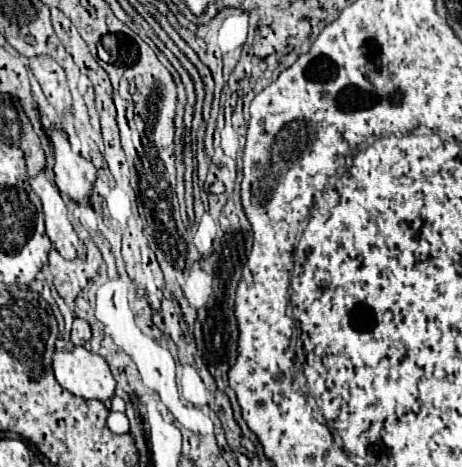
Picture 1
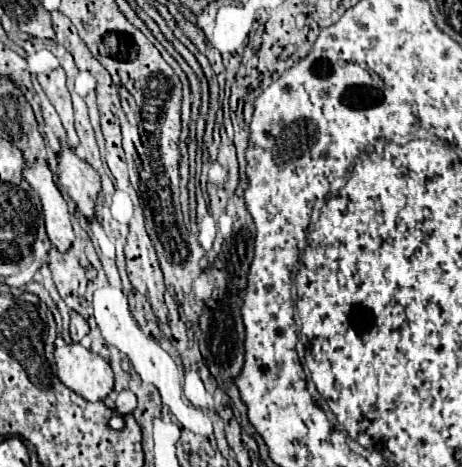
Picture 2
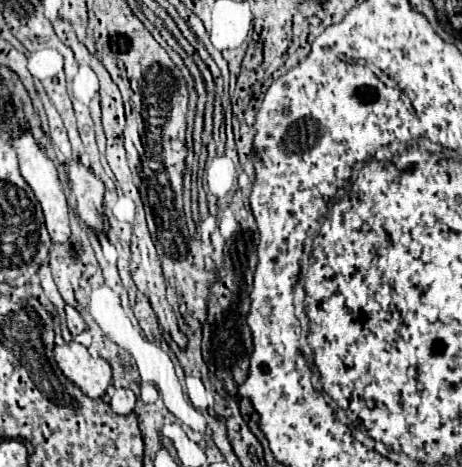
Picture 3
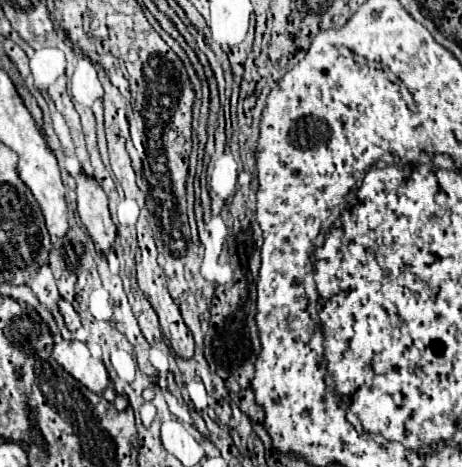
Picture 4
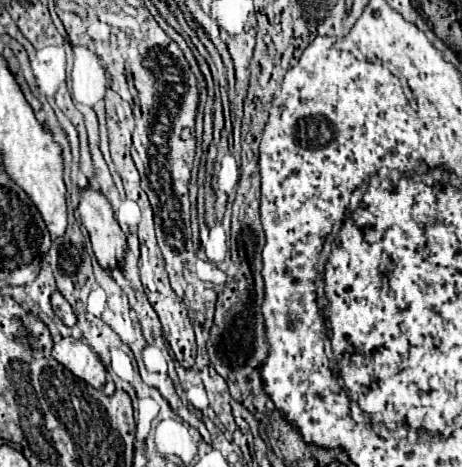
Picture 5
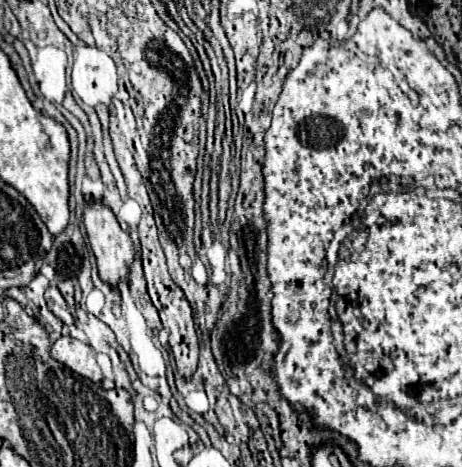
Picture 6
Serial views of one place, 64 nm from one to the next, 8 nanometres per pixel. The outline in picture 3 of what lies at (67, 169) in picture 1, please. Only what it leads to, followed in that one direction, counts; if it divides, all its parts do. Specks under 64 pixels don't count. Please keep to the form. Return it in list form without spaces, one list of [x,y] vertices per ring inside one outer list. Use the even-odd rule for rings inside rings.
[[[70,162],[68,166],[68,180],[72,182],[72,192],[78,200],[78,216],[80,220],[94,232],[108,232],[108,218],[104,214],[102,198],[104,198],[104,184],[98,180],[92,170],[84,168],[80,162]]]

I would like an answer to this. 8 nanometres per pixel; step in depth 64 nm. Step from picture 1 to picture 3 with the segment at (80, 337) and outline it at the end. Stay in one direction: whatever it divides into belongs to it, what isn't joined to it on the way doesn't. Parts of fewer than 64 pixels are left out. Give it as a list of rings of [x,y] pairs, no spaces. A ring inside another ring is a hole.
[[[66,304],[66,322],[68,322],[68,330],[72,332],[72,336],[76,336],[76,334],[80,334],[84,328],[86,328],[86,324],[84,324],[84,320],[82,320],[82,316],[72,308],[72,306],[68,306]]]

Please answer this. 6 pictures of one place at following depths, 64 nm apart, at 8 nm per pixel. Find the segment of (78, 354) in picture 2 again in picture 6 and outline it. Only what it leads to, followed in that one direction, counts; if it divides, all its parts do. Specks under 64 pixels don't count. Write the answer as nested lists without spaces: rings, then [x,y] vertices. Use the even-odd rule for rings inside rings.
[[[60,336],[52,344],[50,354],[60,364],[68,366],[72,372],[76,372],[76,374],[80,374],[92,382],[102,382],[102,378],[104,378],[98,362],[96,362],[94,350],[80,340],[74,340],[70,336]]]

